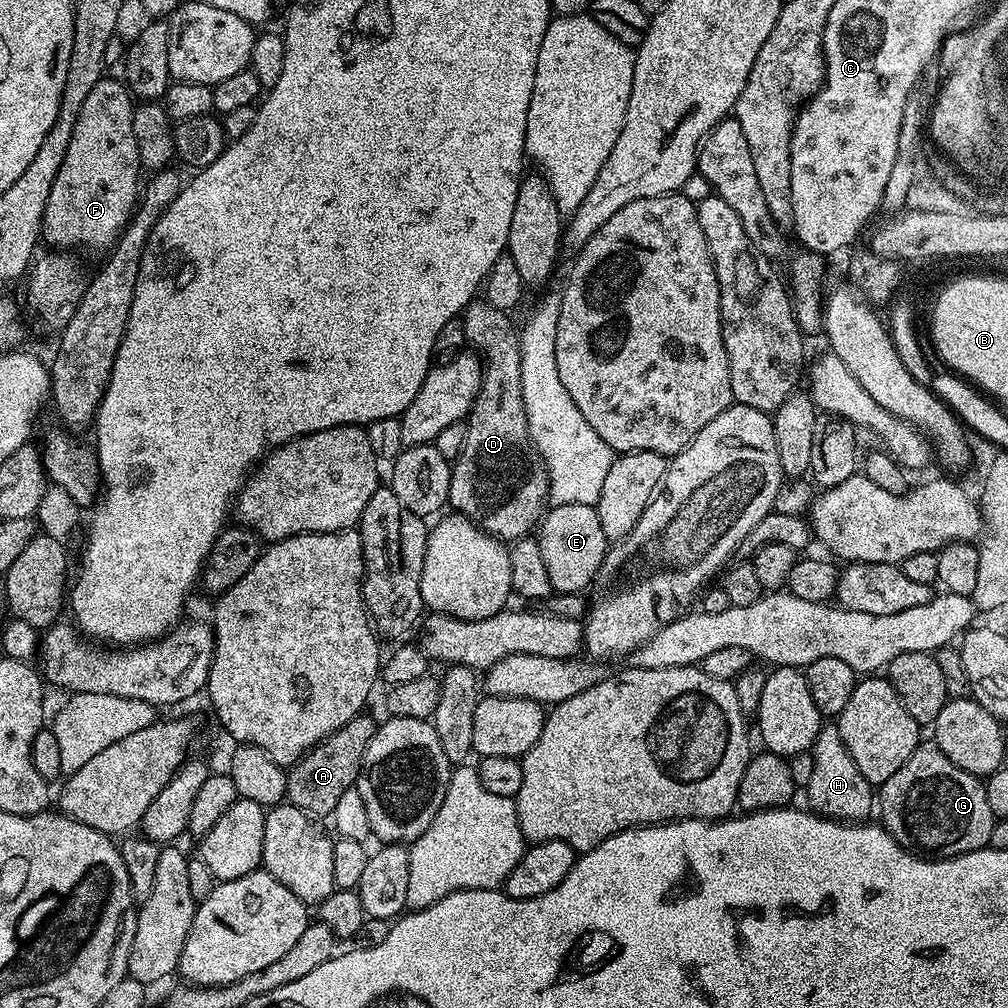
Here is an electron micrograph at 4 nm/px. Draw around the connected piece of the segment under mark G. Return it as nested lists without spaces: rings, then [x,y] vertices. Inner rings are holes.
[[[921,742],[914,754],[910,754],[906,766],[879,785],[878,816],[879,812],[879,823],[895,840],[903,842],[917,854],[927,854],[932,858],[960,856],[963,852],[987,848],[990,830],[994,830],[998,819],[990,810],[990,802],[986,802],[981,777],[971,776],[966,770],[954,766],[954,762],[950,762],[934,742]]]

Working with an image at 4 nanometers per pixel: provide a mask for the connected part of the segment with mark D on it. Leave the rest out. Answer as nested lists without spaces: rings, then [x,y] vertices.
[[[483,298],[472,300],[462,313],[465,341],[482,357],[484,377],[480,392],[468,411],[466,423],[468,437],[462,446],[462,454],[452,464],[450,494],[448,504],[459,515],[473,520],[479,528],[496,537],[497,540],[511,542],[527,536],[539,525],[546,512],[548,476],[544,463],[536,455],[531,440],[528,439],[526,406],[522,402],[522,366],[520,365],[520,337],[517,325],[512,325],[513,317],[499,312],[494,305]]]

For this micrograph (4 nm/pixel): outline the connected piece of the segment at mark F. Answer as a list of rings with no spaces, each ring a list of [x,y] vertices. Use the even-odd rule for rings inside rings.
[[[100,79],[86,94],[66,158],[62,158],[62,170],[50,186],[42,236],[60,250],[71,249],[71,244],[107,249],[116,243],[138,204],[142,169],[132,121],[134,97],[123,79],[108,79]]]

